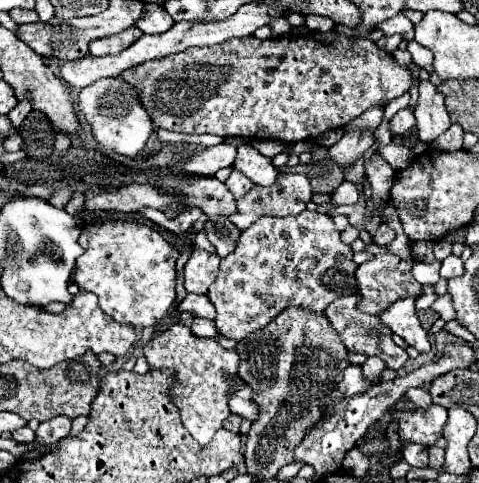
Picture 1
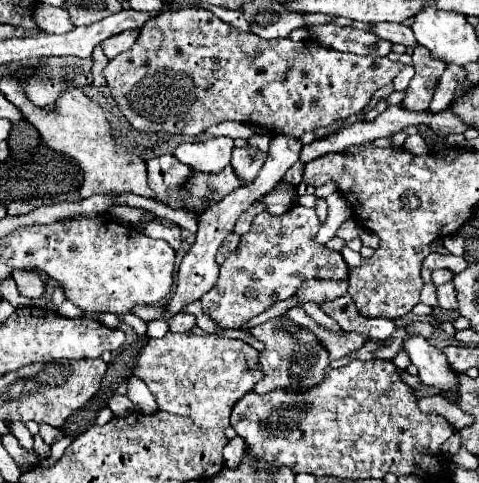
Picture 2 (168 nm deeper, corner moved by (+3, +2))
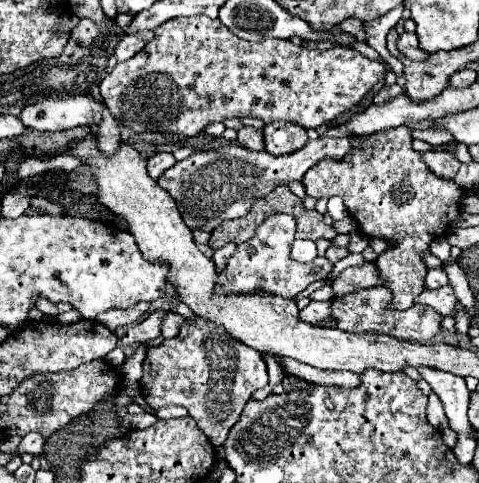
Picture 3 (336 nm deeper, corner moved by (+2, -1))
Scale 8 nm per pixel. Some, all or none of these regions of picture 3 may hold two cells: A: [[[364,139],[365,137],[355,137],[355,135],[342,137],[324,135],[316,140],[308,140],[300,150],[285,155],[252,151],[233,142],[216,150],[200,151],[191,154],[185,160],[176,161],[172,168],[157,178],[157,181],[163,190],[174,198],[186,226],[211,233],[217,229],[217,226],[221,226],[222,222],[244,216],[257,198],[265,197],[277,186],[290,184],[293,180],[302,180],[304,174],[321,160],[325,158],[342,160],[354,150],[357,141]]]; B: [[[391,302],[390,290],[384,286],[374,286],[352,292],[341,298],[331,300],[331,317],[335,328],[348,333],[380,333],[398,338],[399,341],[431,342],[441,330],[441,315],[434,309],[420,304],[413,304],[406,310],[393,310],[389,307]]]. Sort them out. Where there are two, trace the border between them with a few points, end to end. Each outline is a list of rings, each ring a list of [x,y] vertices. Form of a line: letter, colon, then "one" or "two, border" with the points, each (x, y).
A: one
B: one

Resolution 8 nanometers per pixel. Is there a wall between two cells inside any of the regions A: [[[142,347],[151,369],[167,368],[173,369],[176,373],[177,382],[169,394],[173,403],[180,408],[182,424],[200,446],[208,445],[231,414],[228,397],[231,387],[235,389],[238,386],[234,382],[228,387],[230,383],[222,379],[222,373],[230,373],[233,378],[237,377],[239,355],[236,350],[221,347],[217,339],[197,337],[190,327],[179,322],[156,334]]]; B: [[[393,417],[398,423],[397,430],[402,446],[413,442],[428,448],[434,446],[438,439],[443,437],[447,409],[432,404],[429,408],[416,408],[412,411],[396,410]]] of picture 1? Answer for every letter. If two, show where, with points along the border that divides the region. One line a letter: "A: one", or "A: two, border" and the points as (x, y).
A: one
B: one

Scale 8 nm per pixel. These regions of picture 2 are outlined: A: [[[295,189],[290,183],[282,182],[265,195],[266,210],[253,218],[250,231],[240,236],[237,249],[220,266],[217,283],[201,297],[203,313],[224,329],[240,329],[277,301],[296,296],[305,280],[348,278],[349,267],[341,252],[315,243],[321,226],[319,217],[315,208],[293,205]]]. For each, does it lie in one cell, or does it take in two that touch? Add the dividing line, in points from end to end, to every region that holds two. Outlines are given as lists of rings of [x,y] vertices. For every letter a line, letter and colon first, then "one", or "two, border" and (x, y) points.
A: two, border (293, 206), (281, 214), (272, 214), (266, 210)

